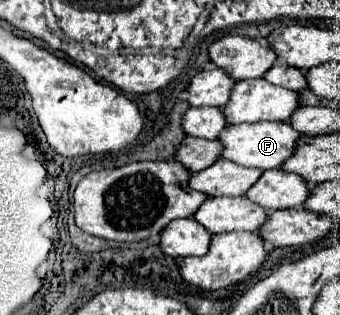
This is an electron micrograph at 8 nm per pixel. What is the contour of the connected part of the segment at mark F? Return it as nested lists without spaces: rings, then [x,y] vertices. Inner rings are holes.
[[[254,122],[254,124],[236,124],[236,126],[226,126],[218,140],[224,144],[222,158],[240,162],[240,166],[252,166],[260,170],[270,170],[282,166],[296,148],[298,132],[290,128],[286,122]]]

